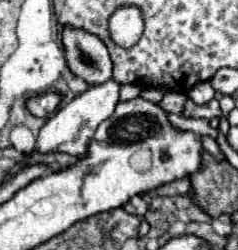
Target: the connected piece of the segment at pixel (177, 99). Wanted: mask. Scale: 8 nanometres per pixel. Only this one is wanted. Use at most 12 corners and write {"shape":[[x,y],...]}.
{"shape":[[165,93],[159,107],[167,113],[183,111],[183,93]]}

